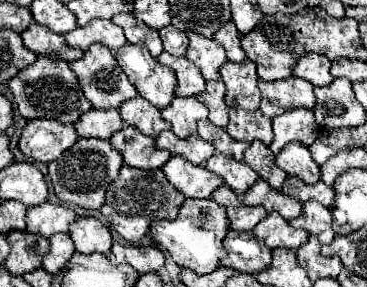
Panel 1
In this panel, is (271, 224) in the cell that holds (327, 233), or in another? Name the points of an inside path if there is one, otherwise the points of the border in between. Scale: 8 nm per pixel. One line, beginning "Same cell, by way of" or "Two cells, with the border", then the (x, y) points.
Two cells, with the border (289, 221), (289, 224), (293, 228), (300, 228), (306, 230), (310, 235)

